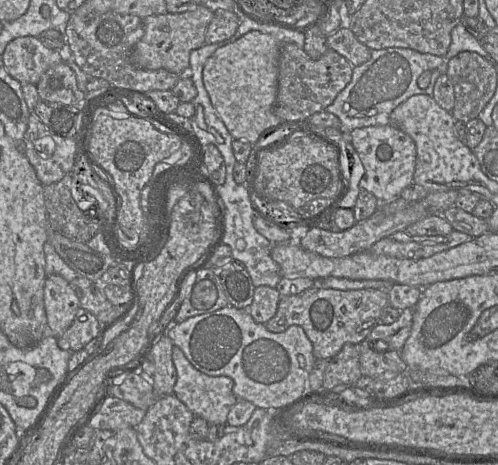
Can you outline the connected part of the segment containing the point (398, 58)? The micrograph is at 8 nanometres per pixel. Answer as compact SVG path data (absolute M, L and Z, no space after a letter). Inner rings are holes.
M390 47L372 50L371 58L353 68L352 79L337 95L334 102L325 111L337 116L344 134L350 135L354 129L389 124L390 114L409 97L426 94L433 97L434 85L427 88L418 86L418 77L426 70L434 70L448 63L444 56L421 53L410 48Z

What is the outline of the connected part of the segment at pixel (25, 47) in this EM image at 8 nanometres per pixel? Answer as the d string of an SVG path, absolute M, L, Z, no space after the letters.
M35 36L13 39L1 56L8 74L21 84L37 85L49 68L62 62L59 50L46 47Z

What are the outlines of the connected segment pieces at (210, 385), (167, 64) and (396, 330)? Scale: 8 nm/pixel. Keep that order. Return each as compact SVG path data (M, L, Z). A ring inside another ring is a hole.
M177 346L172 348L172 360L177 372L175 396L186 405L194 416L204 418L209 424L227 424L227 416L237 402L233 393L233 380L227 376L209 376L197 370Z
M205 3L183 13L166 13L142 18L144 35L131 53L131 62L141 69L165 69L179 76L186 76L190 67L190 53L205 44L206 30L212 18L213 9Z
M414 308L402 310L399 318L390 325L377 324L366 337L370 342L383 340L389 350L401 351L412 329Z

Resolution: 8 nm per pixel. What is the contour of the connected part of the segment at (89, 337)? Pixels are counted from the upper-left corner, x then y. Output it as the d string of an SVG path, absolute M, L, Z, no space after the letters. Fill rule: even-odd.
M79 307L70 327L57 338L62 350L76 352L90 347L91 342L99 336L102 324L89 311Z

